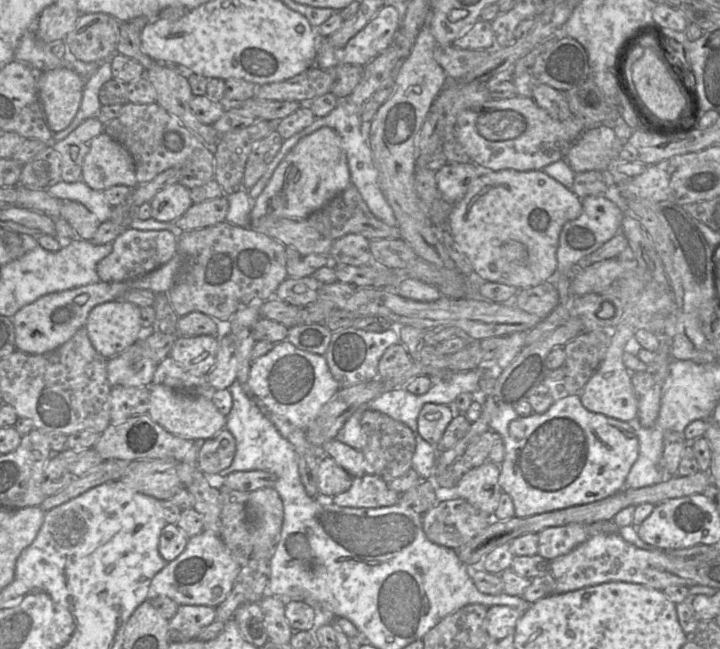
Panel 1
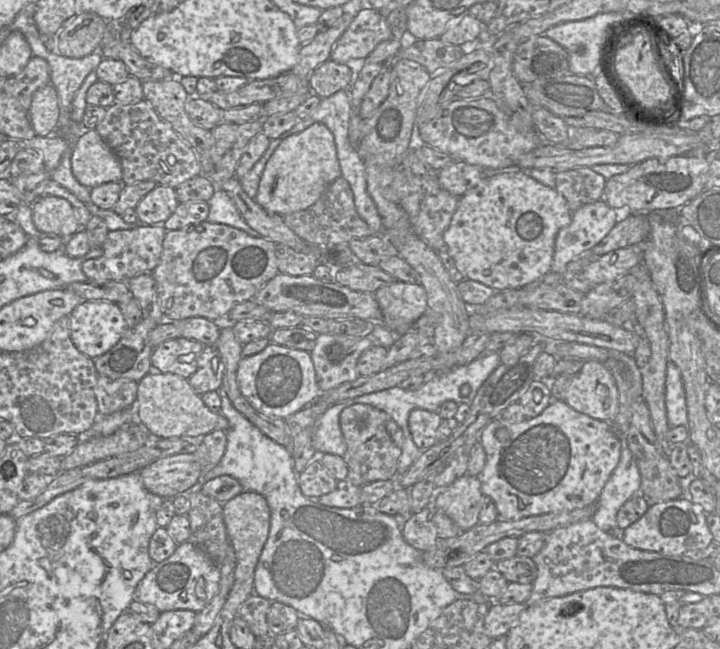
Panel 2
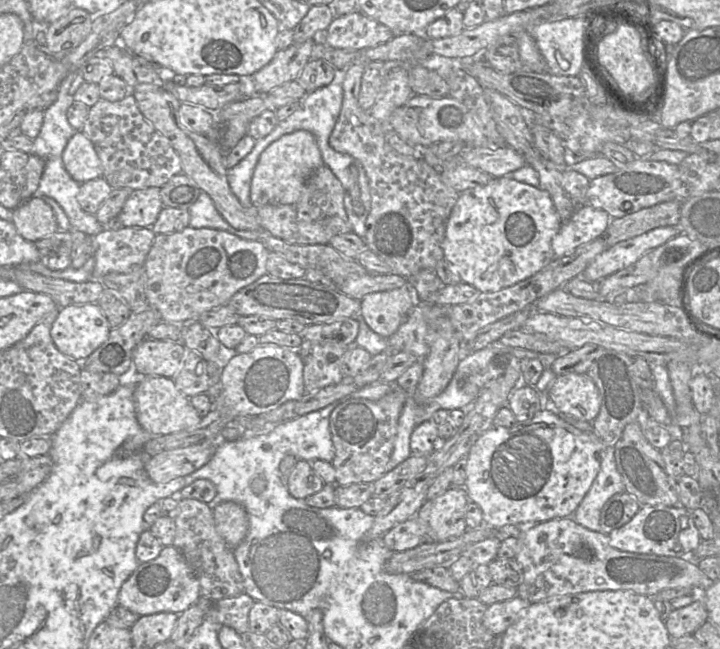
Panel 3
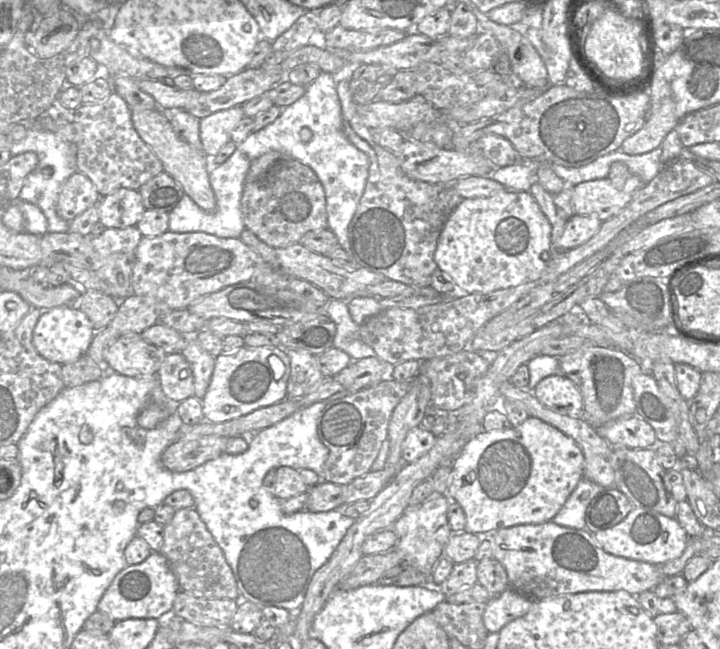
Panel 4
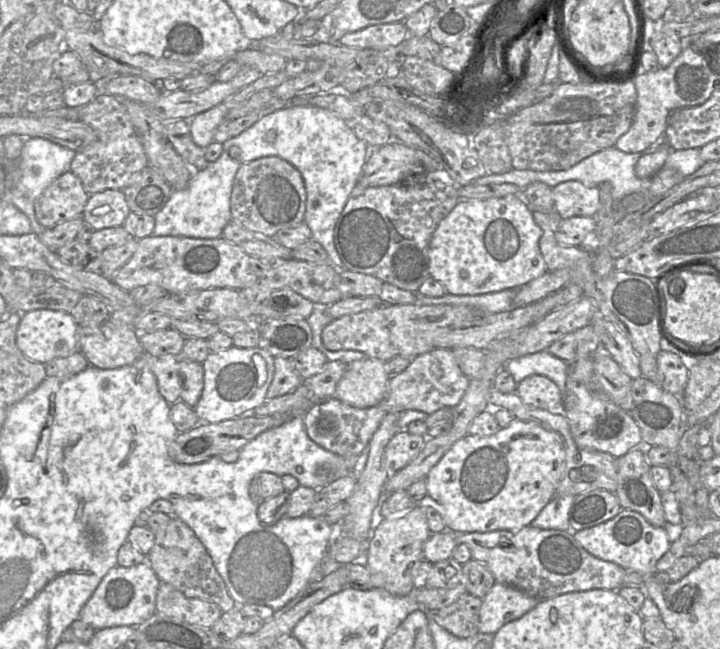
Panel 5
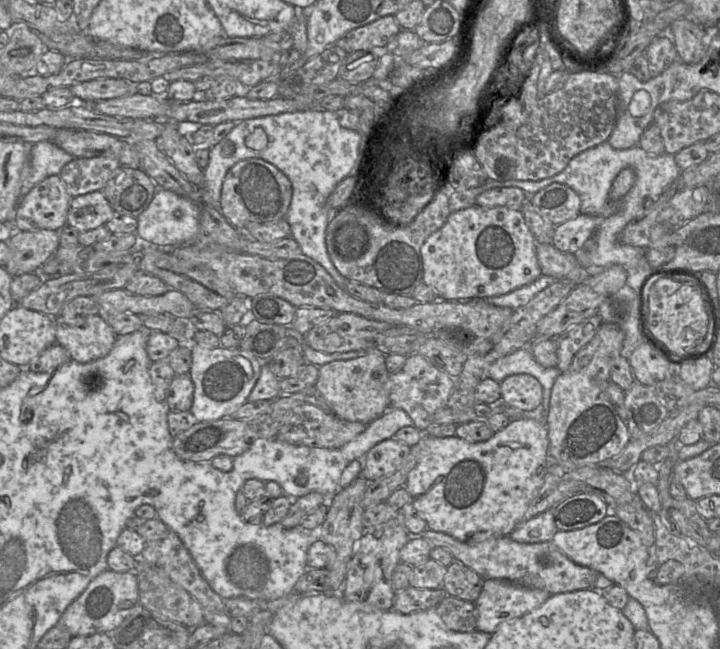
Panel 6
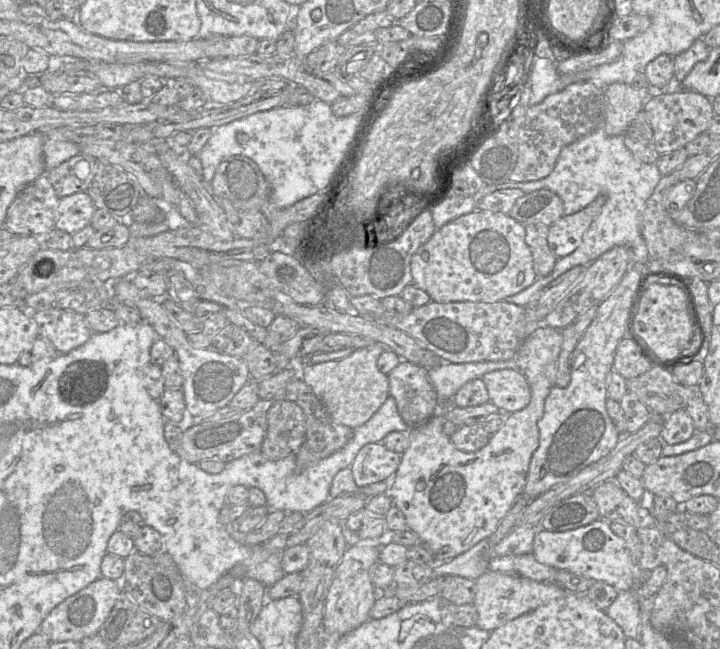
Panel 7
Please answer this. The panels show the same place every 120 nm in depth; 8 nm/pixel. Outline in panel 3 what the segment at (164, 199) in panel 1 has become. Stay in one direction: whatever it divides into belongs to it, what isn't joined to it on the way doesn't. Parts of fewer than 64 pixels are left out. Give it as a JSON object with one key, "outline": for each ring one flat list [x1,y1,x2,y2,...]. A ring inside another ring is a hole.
{"outline":[[160,188,134,190,118,218,123,227,152,227,163,209]]}

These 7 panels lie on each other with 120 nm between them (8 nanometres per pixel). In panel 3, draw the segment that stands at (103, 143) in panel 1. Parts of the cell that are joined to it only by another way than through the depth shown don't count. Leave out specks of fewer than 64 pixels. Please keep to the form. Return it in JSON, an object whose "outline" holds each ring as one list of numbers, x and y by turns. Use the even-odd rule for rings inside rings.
{"outline":[[77,131,64,149,62,160,68,174,78,183,103,177,101,160,93,143]]}

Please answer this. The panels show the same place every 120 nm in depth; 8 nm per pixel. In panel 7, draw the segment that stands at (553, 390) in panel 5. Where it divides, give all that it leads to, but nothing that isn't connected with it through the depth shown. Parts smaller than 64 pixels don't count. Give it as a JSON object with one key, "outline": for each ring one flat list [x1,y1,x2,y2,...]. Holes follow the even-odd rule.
{"outline":[[495,370,484,374,481,379,488,391,489,402,500,409,516,412,530,402,530,386,520,371]]}

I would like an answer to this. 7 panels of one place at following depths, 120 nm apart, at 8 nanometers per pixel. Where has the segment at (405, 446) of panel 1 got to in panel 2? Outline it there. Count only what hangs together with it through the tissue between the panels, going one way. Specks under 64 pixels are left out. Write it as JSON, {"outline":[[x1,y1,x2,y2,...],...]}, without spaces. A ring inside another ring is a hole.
{"outline":[[354,404,340,413,339,423,347,445,343,459,348,467,349,482,361,487,376,481,389,480,398,475,404,435,389,414,368,404]]}

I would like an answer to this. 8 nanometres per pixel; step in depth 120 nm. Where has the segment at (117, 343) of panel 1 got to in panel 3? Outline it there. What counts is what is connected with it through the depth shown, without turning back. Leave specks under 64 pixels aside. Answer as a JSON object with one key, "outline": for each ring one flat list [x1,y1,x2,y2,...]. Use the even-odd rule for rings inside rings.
{"outline":[[96,303,60,307,51,337,64,355,82,363,109,337,109,322]]}

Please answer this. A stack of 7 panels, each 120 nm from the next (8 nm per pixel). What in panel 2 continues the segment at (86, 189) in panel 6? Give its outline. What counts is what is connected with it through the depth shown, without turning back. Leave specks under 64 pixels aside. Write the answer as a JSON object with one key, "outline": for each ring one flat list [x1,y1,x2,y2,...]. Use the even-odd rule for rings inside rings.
{"outline":[[146,100,135,104,110,105,95,131,119,158,123,185,154,181,175,189,184,181,201,175,201,166,193,149]]}

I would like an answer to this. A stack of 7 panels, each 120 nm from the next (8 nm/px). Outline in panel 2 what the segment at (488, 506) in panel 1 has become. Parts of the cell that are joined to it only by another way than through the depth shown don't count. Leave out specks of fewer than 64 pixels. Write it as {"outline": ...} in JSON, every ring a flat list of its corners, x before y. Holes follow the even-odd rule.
{"outline":[[465,475,439,490,432,504,465,532,479,524,479,512,485,497,479,478]]}

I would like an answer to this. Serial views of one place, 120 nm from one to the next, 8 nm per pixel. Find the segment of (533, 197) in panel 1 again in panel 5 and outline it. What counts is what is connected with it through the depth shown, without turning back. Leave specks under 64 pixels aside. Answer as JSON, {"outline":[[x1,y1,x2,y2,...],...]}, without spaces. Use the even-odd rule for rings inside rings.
{"outline":[[511,194,504,197,488,198,488,199,469,199,459,200,450,213,440,221,435,231,433,232,429,247,429,276,439,281,445,288,447,294,452,295,482,295,494,292,500,292,506,289,519,289,529,282,539,278,546,273,547,266,539,248,539,240,542,236,542,229,534,220,533,212,519,194]]}

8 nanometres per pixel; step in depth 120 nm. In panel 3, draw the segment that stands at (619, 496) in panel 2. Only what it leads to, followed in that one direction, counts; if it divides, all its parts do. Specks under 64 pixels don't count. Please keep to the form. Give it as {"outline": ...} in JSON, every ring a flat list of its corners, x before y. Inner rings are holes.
{"outline":[[605,445,601,452,599,473,571,518,589,530,600,532,599,519,603,505,613,495,622,492,625,492,625,486,616,467,614,446]]}

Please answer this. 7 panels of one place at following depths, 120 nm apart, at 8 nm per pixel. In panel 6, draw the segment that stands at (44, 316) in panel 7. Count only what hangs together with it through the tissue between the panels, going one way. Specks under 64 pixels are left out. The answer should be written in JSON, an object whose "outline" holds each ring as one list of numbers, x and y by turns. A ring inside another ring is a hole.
{"outline":[[105,316,55,317,56,343,63,346,71,360,87,363,105,357,112,350,117,335]]}

